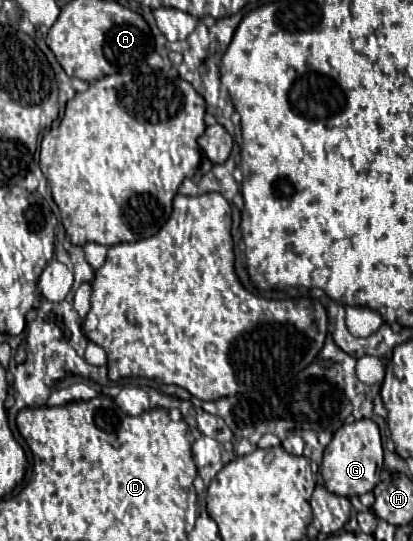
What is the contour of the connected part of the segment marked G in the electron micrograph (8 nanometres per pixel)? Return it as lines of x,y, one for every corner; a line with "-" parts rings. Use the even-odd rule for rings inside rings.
360,419
350,425
342,425
330,445
324,449
324,461
322,461
322,477
328,491
342,497
352,495
364,495
372,491
378,483
378,471
382,465
382,439
380,429
372,419

